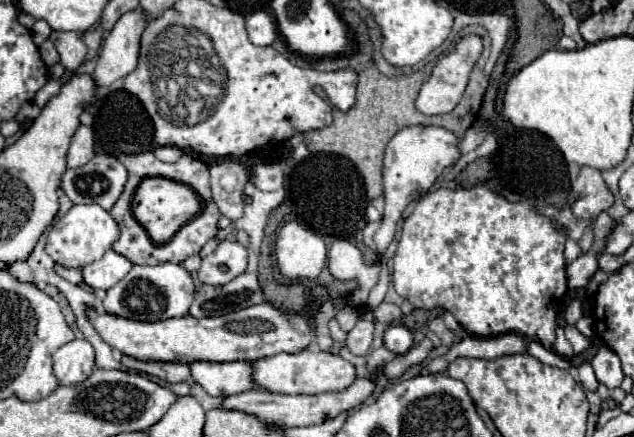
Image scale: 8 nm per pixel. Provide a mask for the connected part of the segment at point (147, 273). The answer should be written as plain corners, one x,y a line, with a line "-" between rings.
158,264
158,266
134,266
124,280
112,286
104,296
104,312
122,316
128,320
158,322
168,318
180,318
188,314
188,308
194,300
192,276
180,264

